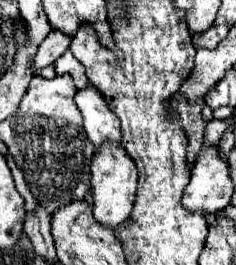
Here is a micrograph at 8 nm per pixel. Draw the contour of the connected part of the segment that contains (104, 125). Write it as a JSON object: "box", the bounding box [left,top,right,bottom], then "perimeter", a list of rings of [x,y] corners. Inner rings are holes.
{"box":[75,86,121,148],"perimeter":[[[89,86],[89,90],[79,90],[75,94],[75,104],[83,114],[87,138],[93,142],[95,148],[103,146],[105,142],[121,144],[119,120],[111,110],[107,110],[109,106],[99,90],[95,90],[93,86]]]}

